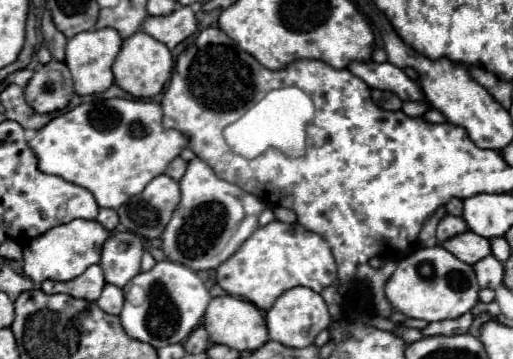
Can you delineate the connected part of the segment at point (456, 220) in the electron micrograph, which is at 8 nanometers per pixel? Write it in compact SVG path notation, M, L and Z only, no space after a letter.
M446 214L440 222L438 222L438 228L436 228L436 238L438 242L444 242L456 234L462 234L466 232L466 222L460 218L460 216L452 216L452 214Z

